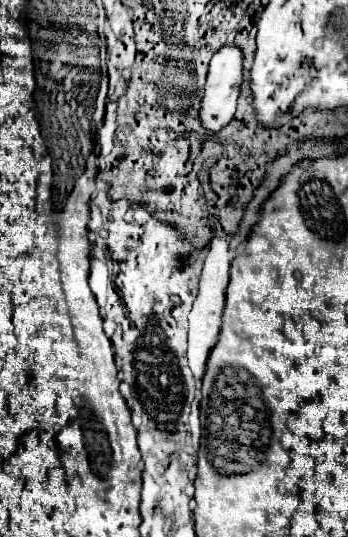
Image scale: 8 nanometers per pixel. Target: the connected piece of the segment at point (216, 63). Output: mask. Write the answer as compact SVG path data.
M233 45L219 49L209 63L207 83L205 83L205 91L203 91L203 97L201 97L201 109L199 109L199 121L207 131L215 133L233 119L237 97L239 97L241 77L243 77L243 55L241 55L241 51Z

